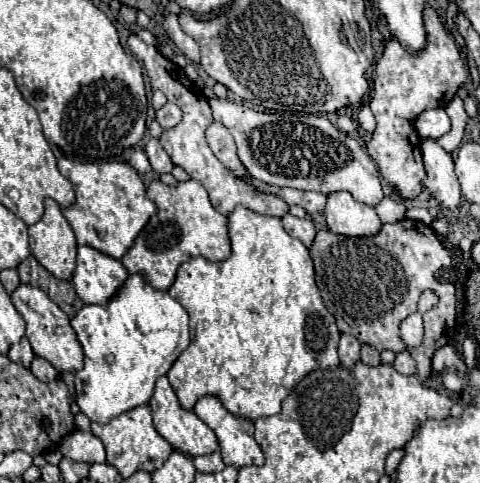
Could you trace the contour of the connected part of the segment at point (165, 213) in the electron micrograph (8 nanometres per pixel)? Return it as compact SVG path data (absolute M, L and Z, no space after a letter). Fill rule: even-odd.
M197 180L179 182L175 188L165 186L163 182L151 182L147 196L157 206L157 216L149 220L143 232L137 236L135 244L121 258L129 274L139 272L147 284L157 290L169 290L175 280L177 268L189 258L203 256L211 262L227 260L231 254L231 244L227 236L227 218L219 214L211 202L209 194Z

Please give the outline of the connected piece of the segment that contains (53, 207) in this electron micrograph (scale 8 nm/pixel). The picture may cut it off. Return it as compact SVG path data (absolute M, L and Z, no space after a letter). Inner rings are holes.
M45 200L43 218L29 226L31 254L41 266L59 280L71 280L75 272L77 242L55 200Z

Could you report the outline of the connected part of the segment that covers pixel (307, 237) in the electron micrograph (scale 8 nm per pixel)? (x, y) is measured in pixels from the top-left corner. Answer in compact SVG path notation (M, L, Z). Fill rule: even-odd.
M285 214L281 220L283 220L283 228L287 230L289 236L301 240L307 248L313 244L317 230L315 230L311 218L303 218L303 220L301 220L301 218L295 218L295 216L291 216L291 214Z

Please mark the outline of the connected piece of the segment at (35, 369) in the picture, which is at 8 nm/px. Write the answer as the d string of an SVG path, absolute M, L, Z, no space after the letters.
M35 358L35 360L33 360L31 372L33 372L41 382L51 382L51 380L55 380L55 378L59 376L57 370L55 370L47 360L43 360L43 358Z

